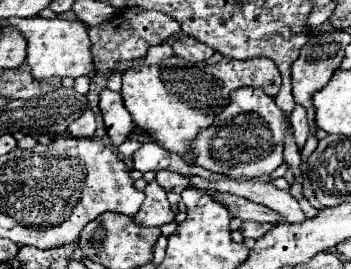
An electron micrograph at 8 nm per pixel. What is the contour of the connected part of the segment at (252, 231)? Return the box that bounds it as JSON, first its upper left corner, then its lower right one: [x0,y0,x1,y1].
[240,223,274,239]

